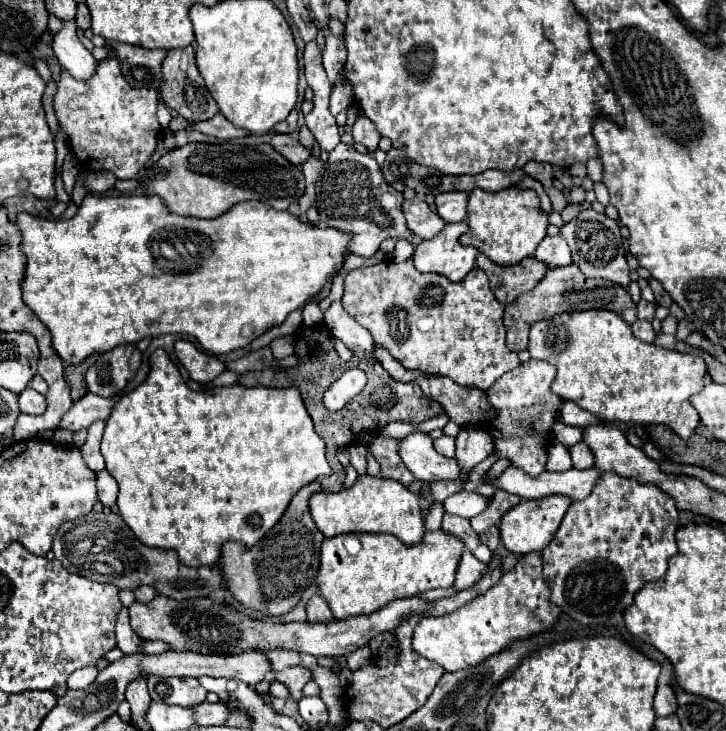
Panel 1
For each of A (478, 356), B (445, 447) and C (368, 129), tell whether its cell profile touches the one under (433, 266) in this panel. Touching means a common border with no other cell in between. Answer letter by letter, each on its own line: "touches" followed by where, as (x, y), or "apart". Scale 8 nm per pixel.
A: touches (440, 273)
B: apart
C: apart

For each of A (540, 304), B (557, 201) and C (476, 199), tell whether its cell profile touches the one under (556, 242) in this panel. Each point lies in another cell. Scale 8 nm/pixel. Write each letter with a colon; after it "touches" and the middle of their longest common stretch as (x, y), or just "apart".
A: touches (560, 266)
B: apart
C: touches (538, 245)

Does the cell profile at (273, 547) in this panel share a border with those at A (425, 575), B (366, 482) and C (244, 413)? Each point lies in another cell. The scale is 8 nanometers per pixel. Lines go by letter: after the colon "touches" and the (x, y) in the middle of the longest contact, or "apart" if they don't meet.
A: touches (319, 562)
B: touches (311, 514)
C: touches (268, 531)

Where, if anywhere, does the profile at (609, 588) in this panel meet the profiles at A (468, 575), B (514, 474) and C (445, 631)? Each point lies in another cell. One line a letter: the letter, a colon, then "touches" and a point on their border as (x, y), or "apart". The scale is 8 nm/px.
A: apart
B: touches (590, 491)
C: touches (548, 585)

